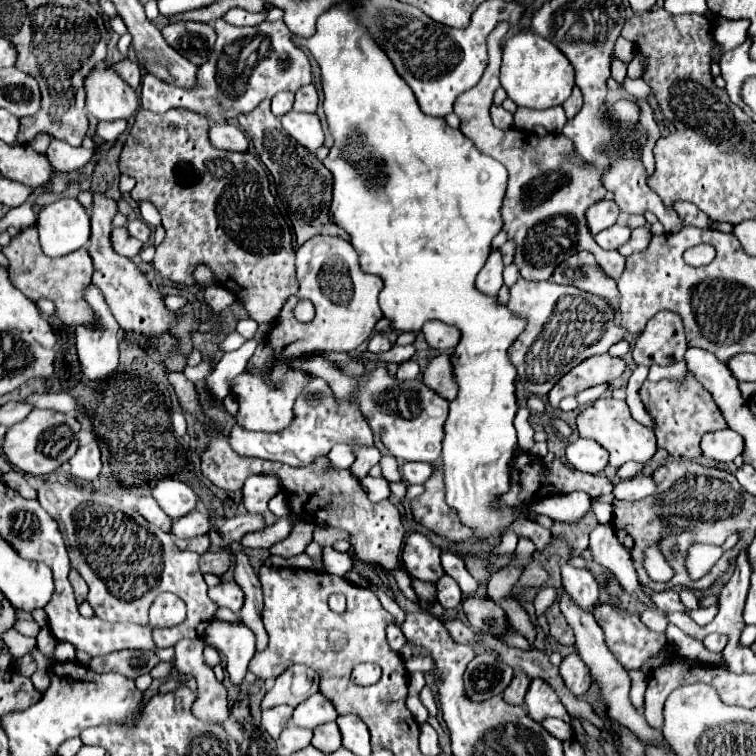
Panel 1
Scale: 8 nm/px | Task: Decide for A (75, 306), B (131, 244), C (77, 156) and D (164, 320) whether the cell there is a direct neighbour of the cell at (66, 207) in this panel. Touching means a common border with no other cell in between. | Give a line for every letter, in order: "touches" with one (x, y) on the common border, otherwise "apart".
A: touches (48, 255)
B: apart
C: apart
D: touches (90, 231)

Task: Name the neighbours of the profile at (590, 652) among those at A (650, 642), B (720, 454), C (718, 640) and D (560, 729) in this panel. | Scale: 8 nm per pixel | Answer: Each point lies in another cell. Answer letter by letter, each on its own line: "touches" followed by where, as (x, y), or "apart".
A: touches (607, 645)
B: apart
C: apart
D: apart

